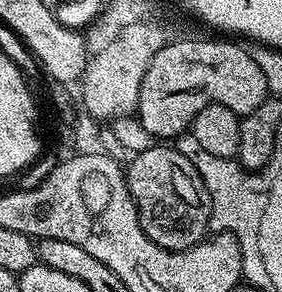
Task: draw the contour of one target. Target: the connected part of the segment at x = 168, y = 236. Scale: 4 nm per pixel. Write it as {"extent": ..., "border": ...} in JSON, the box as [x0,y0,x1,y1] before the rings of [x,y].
{"extent":[125,143,210,251],"border":[[[154,143],[150,149],[135,153],[125,166],[126,186],[136,203],[140,227],[152,243],[172,251],[184,251],[207,236],[210,197],[204,180],[175,147]]]}

